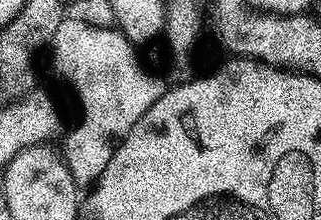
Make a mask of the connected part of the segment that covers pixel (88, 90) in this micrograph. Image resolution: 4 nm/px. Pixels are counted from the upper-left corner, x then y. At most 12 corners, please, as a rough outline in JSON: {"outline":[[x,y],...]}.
{"outline":[[64,17],[49,58],[79,101],[61,153],[94,187],[163,95],[118,29]]}

